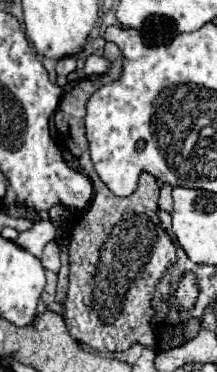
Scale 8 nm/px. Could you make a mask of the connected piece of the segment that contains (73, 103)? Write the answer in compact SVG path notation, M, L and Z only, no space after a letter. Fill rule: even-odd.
M113 42L105 44L103 56L111 62L109 70L105 74L93 76L93 78L85 78L79 84L75 84L59 102L59 108L55 112L55 124L61 130L67 130L69 136L69 150L77 156L83 172L89 176L89 180L93 182L93 200L89 204L89 208L85 210L85 214L81 214L77 218L77 222L71 224L69 234L67 234L67 248L69 248L69 292L67 292L67 300L63 302L63 318L65 324L71 332L71 336L97 350L97 352L125 352L129 350L133 344L141 344L149 350L157 350L157 332L155 332L155 318L157 318L157 310L151 306L153 296L155 294L155 286L157 282L165 276L165 272L177 264L177 254L175 254L175 246L171 242L171 238L167 236L167 232L161 228L159 224L159 216L157 216L157 198L159 198L159 184L151 174L141 174L139 178L139 188L129 196L129 198L117 198L109 192L109 188L99 180L91 158L89 158L89 146L87 146L87 138L85 138L85 104L89 100L89 96L99 90L103 84L109 84L113 80L119 78L121 74L121 54L119 48ZM151 258L151 268L149 268L149 302L145 300L135 300L135 296L125 296L127 288L131 288L131 284L135 284L135 276L139 276L139 272L143 272L143 268L147 266Z

